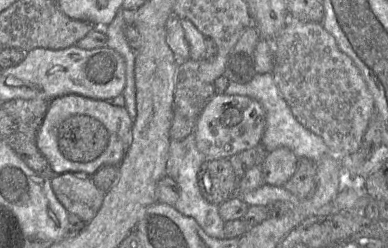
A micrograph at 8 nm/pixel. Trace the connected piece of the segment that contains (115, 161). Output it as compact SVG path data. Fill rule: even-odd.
M122 93L107 100L74 94L51 99L36 138L36 146L46 158L51 174L93 176L102 166L119 166L132 142L133 120L124 106Z

